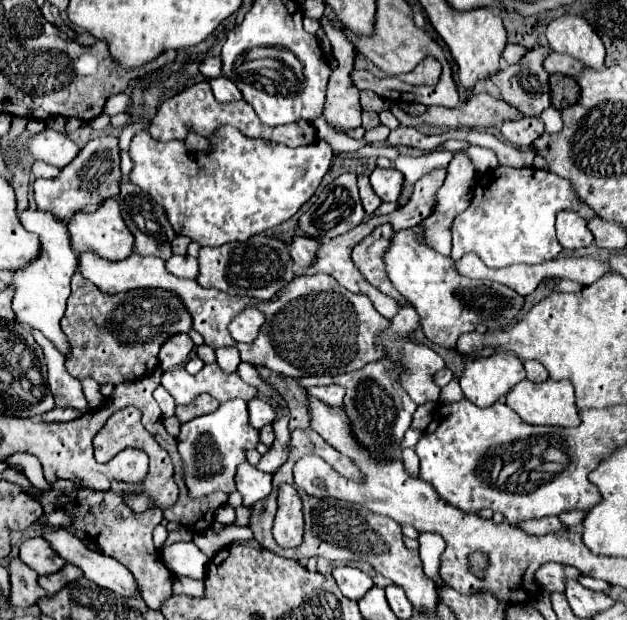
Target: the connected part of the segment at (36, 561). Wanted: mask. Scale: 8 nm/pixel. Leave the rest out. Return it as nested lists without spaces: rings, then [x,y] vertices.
[[[41,536],[25,540],[21,544],[19,558],[29,568],[33,568],[39,576],[55,574],[61,570],[61,566],[65,566],[65,560],[61,560],[61,556],[57,556],[57,552],[53,552],[53,548],[49,548],[49,544],[45,544],[45,540],[41,540]]]

